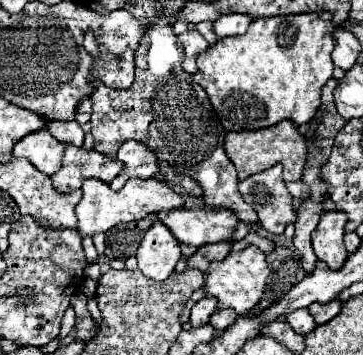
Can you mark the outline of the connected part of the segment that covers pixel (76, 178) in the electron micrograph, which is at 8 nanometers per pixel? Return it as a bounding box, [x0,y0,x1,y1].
[51,144,123,192]

